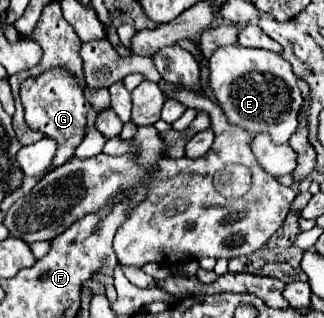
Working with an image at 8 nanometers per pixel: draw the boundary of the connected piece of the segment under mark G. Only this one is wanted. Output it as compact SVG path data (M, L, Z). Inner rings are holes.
M53 68L49 72L43 72L37 78L27 78L21 84L21 102L25 108L25 122L31 130L41 132L45 138L51 138L57 142L57 154L53 158L53 170L61 164L65 164L69 158L73 158L75 148L81 144L87 132L87 112L89 104L85 102L81 88L77 86L77 80L67 74L61 68Z

